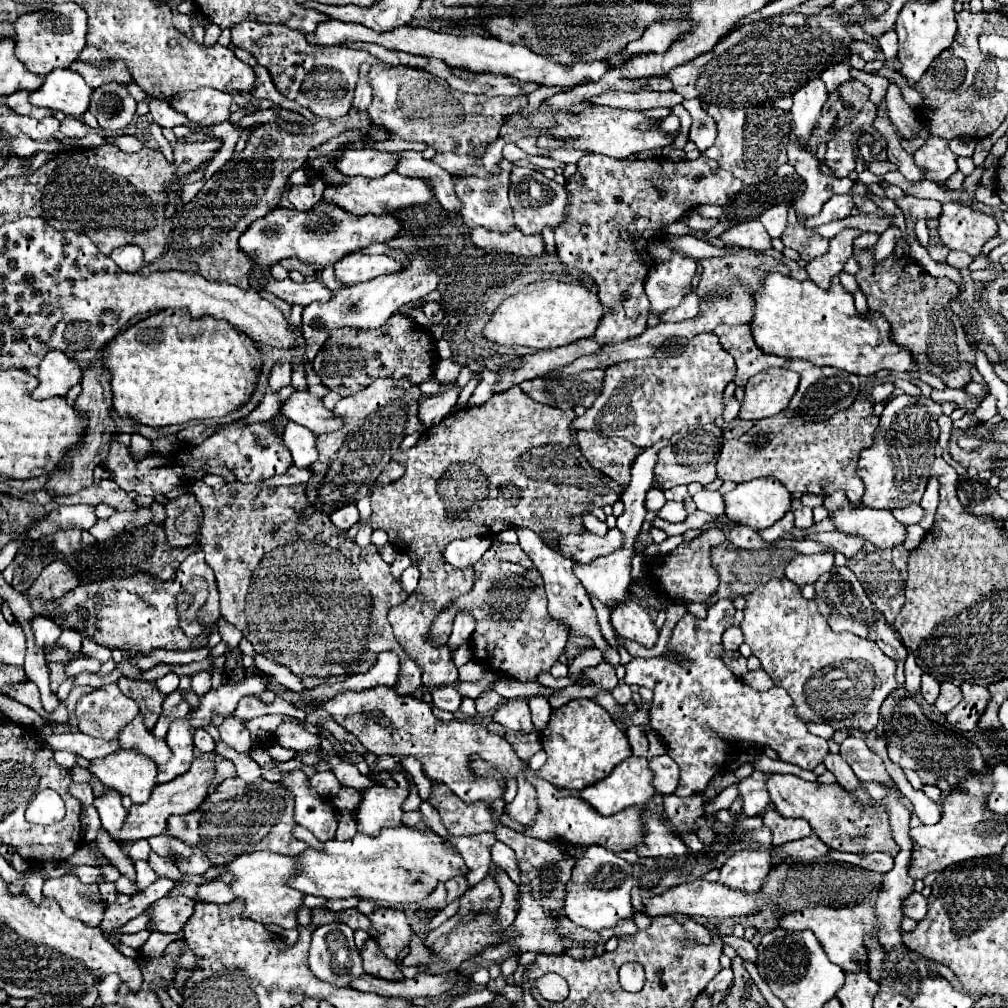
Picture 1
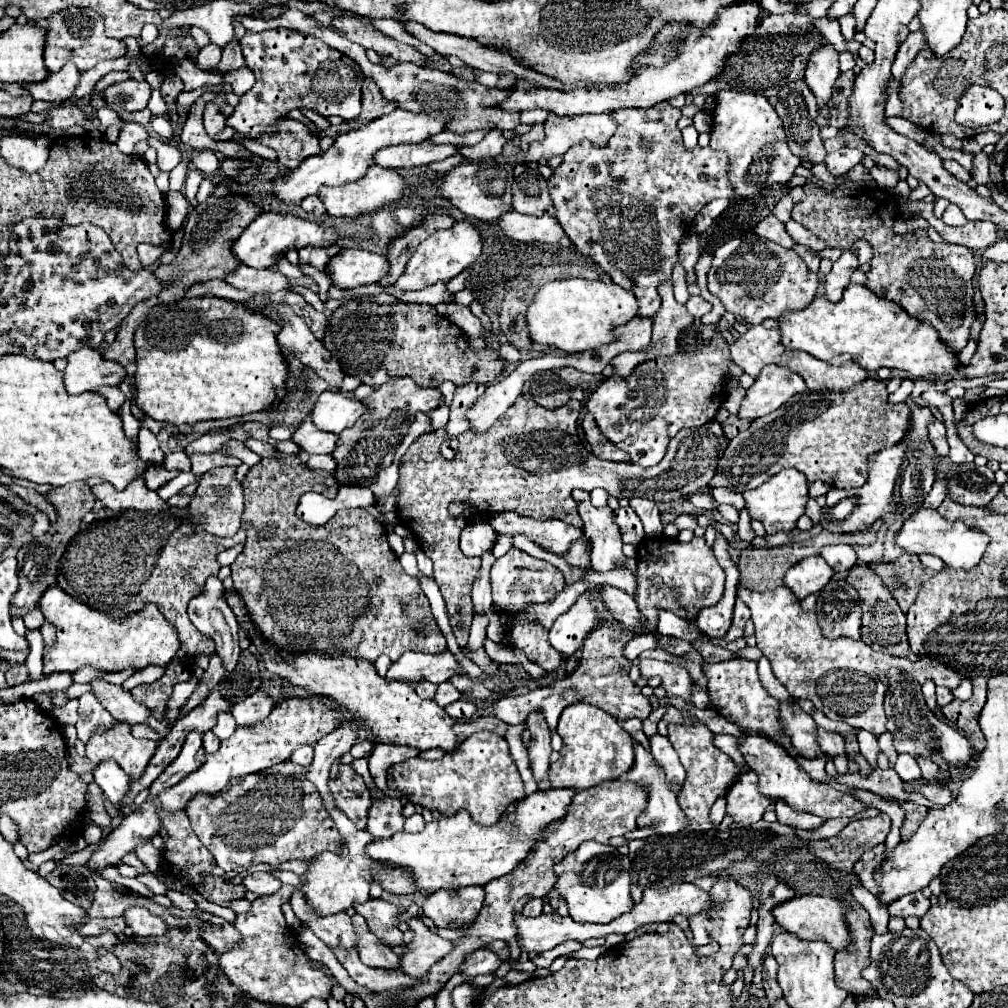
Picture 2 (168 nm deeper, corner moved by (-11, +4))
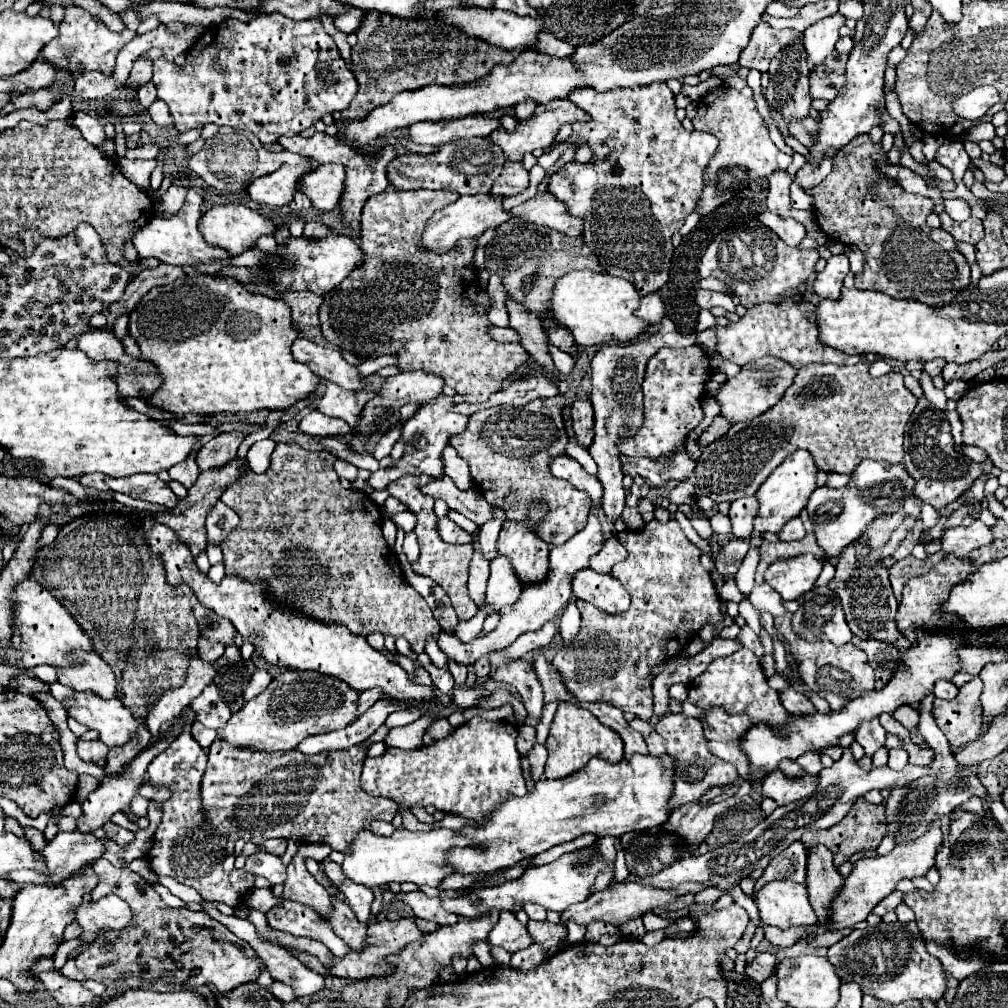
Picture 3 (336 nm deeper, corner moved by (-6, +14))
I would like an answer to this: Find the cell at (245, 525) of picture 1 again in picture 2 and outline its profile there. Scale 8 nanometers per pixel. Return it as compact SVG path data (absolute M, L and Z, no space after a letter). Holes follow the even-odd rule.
M283 454L283 458L265 458L249 468L241 486L245 496L241 528L247 532L247 542L231 564L231 578L235 592L243 598L247 614L265 642L287 652L319 652L325 656L351 654L367 662L375 662L381 654L395 660L403 650L427 654L443 654L447 650L445 636L431 616L429 600L419 580L405 574L399 558L387 544L385 528L367 510L339 510L323 526L309 526L295 516L297 498L307 490L335 496L337 482L333 474L307 470L299 464L295 454ZM425 618L429 618L429 636L413 630L413 622Z

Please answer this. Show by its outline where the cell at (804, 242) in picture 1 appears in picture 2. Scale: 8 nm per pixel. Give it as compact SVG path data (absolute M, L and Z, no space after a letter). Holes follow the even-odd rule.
M805 184L805 200L795 204L793 208L793 220L811 230L817 238L821 238L829 248L849 249L857 238L863 238L873 248L873 260L871 270L867 272L867 288L873 290L877 296L883 296L887 300L897 302L911 318L919 322L931 324L937 334L943 338L943 342L953 350L961 352L969 342L971 324L975 322L975 308L973 308L973 274L975 274L975 260L973 252L965 246L957 244L935 244L929 240L927 230L917 230L911 234L893 234L893 220L897 218L899 204L893 198L893 192L887 190L873 190L865 188L859 198L833 198L817 184Z

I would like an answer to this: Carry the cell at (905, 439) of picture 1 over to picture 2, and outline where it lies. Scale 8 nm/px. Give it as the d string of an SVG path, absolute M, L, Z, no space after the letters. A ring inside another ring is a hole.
M907 402L909 406L909 430L905 432L903 440L895 446L883 448L869 456L869 480L855 490L835 490L831 488L827 492L827 504L821 514L821 524L825 530L831 532L855 532L869 528L875 520L879 520L885 514L901 512L905 516L917 512L923 506L925 496L931 492L935 482L935 466L937 466L937 454L933 448L933 442L929 440L929 424L935 422L935 416L931 408ZM845 498L855 498L853 510L847 518L835 520L831 516L831 510L835 504L839 504Z

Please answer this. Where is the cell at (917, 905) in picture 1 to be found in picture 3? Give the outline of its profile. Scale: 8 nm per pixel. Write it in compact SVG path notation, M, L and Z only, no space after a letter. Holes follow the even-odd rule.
M892 892L890 896L886 896L874 910L872 910L872 914L878 914L878 916L884 916L886 912L890 912L890 910L894 910L898 904L902 904L902 892Z

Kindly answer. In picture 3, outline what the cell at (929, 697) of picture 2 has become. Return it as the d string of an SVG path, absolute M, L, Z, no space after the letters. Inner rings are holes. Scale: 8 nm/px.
M928 694L922 700L924 706L922 706L922 712L920 712L918 730L926 738L928 746L936 748L936 758L930 764L934 776L920 776L918 780L914 780L908 786L894 788L890 792L890 796L886 798L886 806L884 806L886 808L886 824L888 824L888 828L886 828L888 832L886 834L888 836L894 836L896 844L902 844L906 840L916 840L918 836L922 836L922 832L928 830L928 826L936 820L936 816L950 814L956 806L960 806L962 802L966 802L972 796L978 796L978 798L986 798L988 800L988 794L986 794L984 786L980 784L978 776L970 768L958 766L958 762L954 760L952 750L948 748L946 736L942 734L942 730L932 720L932 712L930 712L932 710L932 702L934 702L934 696L932 694ZM950 782L958 782L958 786L956 784L950 784Z

